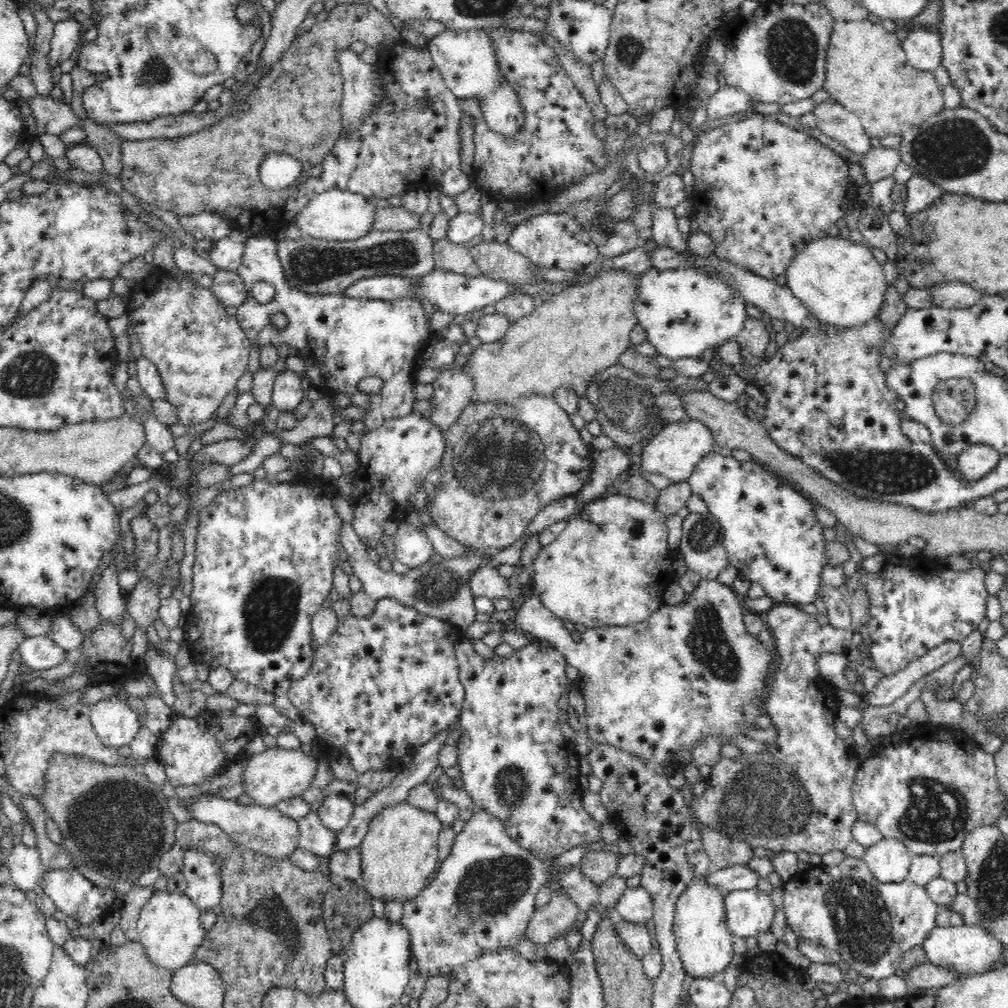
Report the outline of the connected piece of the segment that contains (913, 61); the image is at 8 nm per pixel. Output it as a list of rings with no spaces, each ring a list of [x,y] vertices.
[[[916,28],[901,42],[907,63],[927,72],[933,72],[940,64],[942,45],[934,32]]]

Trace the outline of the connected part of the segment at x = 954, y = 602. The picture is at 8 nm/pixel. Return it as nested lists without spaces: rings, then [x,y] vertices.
[[[925,553],[911,555],[905,558],[900,554],[887,556],[878,572],[871,571],[868,565],[863,565],[860,576],[856,580],[856,591],[864,591],[868,595],[868,615],[871,643],[869,656],[875,668],[885,676],[904,670],[908,663],[918,660],[920,656],[938,648],[946,642],[962,642],[979,624],[987,619],[986,605],[988,592],[986,576],[989,570],[985,566],[972,565],[968,570],[953,570],[937,560],[928,560]]]

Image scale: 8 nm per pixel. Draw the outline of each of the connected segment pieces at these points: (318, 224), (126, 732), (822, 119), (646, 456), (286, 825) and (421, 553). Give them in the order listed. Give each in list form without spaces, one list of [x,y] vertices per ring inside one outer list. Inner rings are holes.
[[[328,190],[312,197],[290,222],[301,231],[302,236],[314,240],[353,241],[370,232],[374,220],[374,204],[367,201],[363,194],[354,194],[349,190]]]
[[[114,698],[102,700],[90,708],[89,719],[104,746],[114,749],[128,745],[140,728],[136,713],[125,702]]]
[[[832,101],[822,102],[815,106],[813,113],[822,133],[850,152],[864,158],[874,149],[860,119],[841,105]]]
[[[685,418],[678,422],[664,423],[658,427],[639,453],[642,462],[640,470],[661,474],[671,481],[686,481],[698,466],[698,462],[715,449],[717,445],[714,442],[714,435],[704,422]]]
[[[206,796],[200,798],[191,809],[200,821],[214,823],[236,844],[270,858],[288,858],[298,846],[297,819],[284,816],[276,807],[236,803],[232,799]]]
[[[404,522],[398,525],[398,529],[394,534],[393,544],[396,554],[395,559],[402,561],[410,570],[421,568],[435,555],[434,545],[432,544],[430,537],[426,534],[426,531]]]

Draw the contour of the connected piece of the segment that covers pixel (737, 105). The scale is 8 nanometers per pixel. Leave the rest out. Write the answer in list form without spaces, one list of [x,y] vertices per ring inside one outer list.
[[[722,85],[712,94],[706,106],[707,119],[717,120],[751,107],[752,99],[742,90]]]

